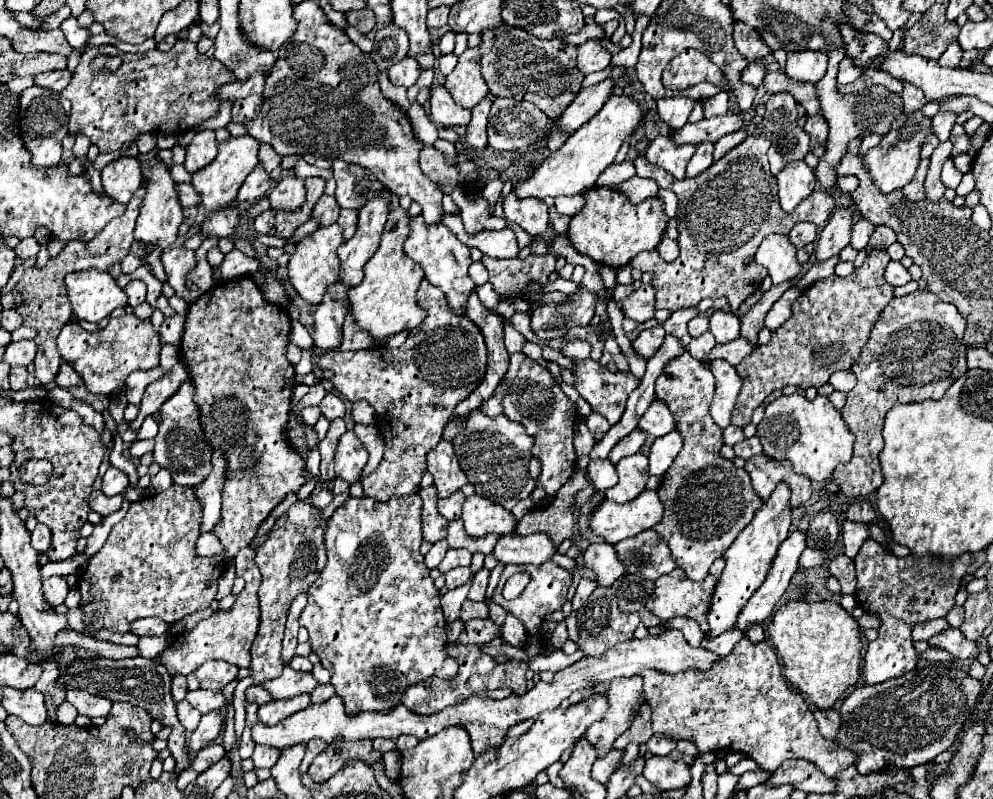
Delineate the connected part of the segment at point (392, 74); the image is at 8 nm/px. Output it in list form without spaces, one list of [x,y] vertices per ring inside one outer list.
[[[410,57],[402,59],[402,63],[390,67],[390,71],[388,71],[388,79],[390,79],[394,85],[406,87],[406,89],[416,83],[418,75],[420,75],[420,67],[418,67],[416,59],[410,59]]]

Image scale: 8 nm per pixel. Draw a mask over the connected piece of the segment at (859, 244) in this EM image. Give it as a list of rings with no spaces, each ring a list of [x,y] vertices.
[[[860,219],[858,223],[854,223],[852,225],[852,241],[850,241],[850,245],[854,249],[858,249],[858,251],[864,249],[868,239],[870,239],[870,235],[874,233],[874,229],[876,229],[876,225],[870,223],[868,219]]]

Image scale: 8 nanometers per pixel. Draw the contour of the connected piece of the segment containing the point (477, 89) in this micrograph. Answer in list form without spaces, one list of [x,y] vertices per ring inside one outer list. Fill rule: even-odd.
[[[466,49],[458,57],[456,69],[446,77],[446,89],[454,97],[454,101],[466,109],[472,109],[482,101],[490,91],[480,71],[480,57],[478,49]]]

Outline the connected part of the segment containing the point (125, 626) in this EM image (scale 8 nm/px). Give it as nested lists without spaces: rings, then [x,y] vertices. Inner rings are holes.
[[[172,485],[168,491],[132,503],[126,517],[112,527],[102,549],[90,557],[88,567],[80,575],[78,589],[82,595],[80,609],[86,615],[86,635],[92,635],[100,629],[130,631],[130,623],[142,617],[160,617],[166,623],[176,623],[194,611],[210,607],[218,591],[218,579],[224,571],[224,561],[216,557],[200,557],[196,553],[200,525],[202,505],[192,487]]]

